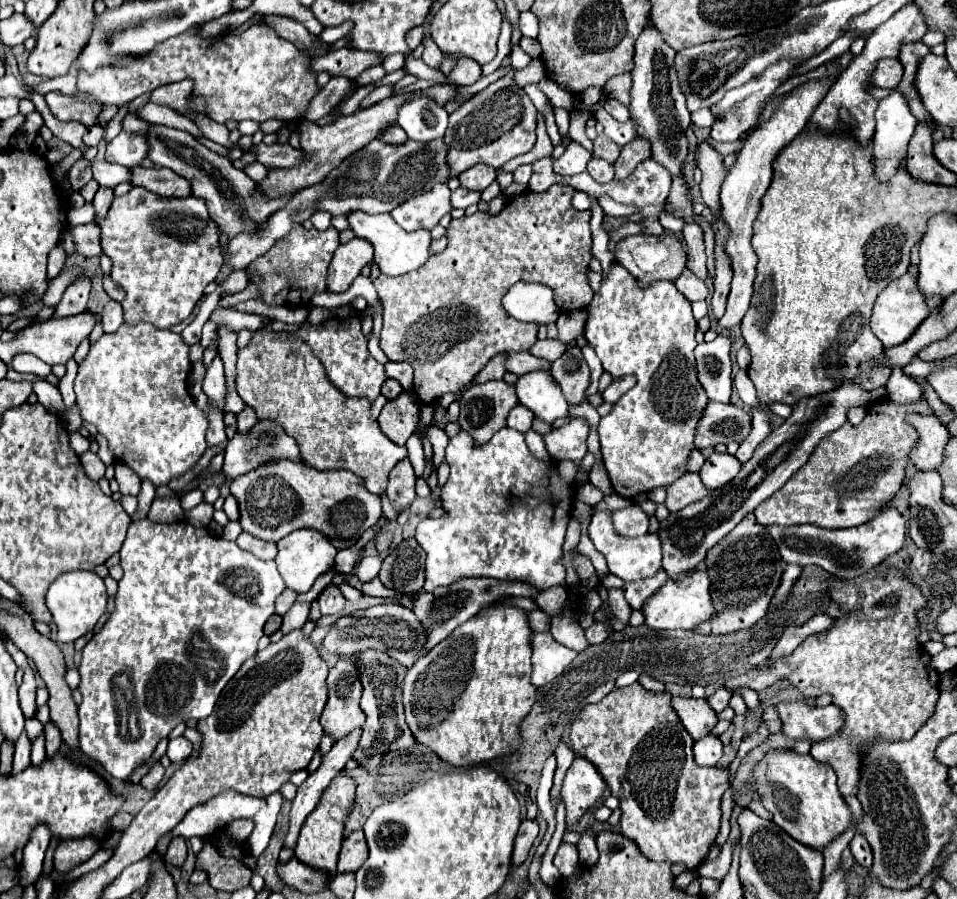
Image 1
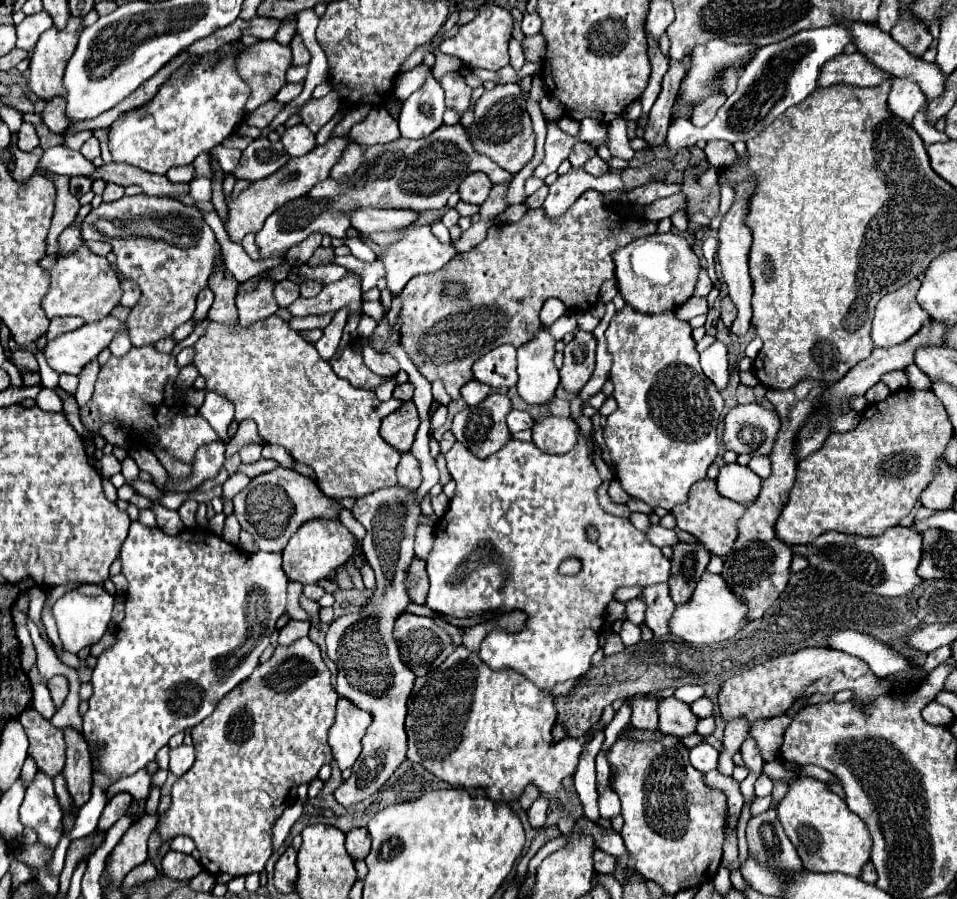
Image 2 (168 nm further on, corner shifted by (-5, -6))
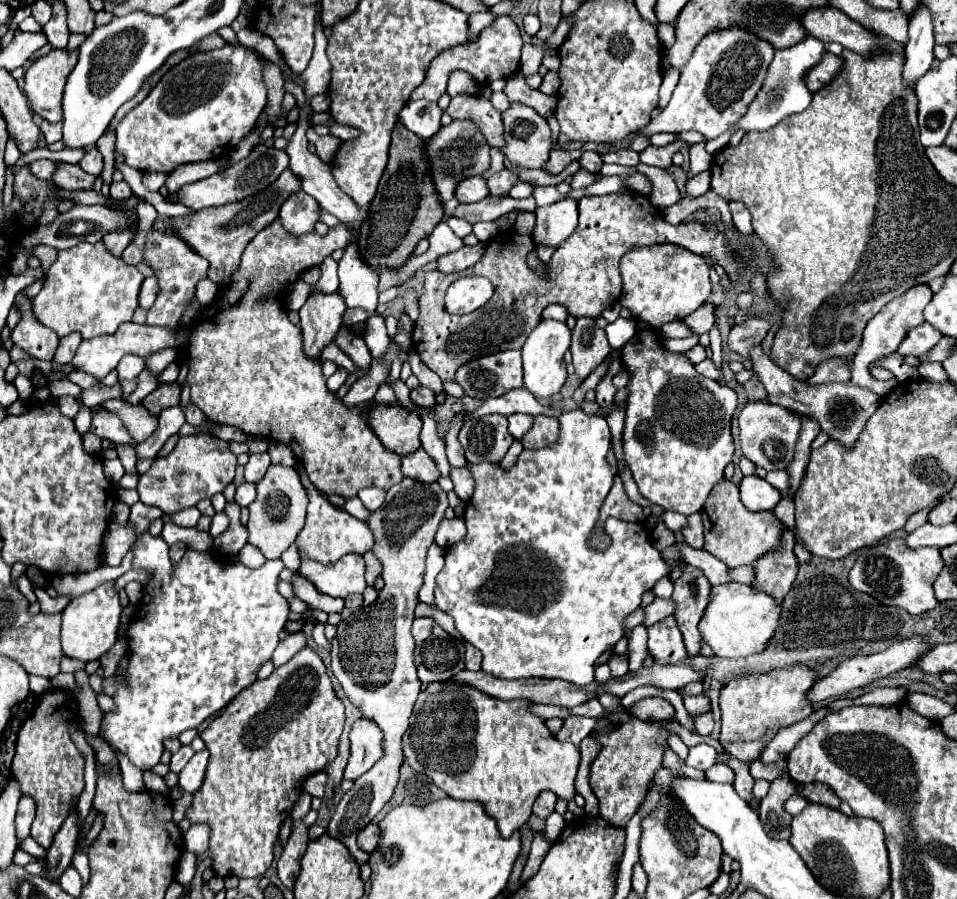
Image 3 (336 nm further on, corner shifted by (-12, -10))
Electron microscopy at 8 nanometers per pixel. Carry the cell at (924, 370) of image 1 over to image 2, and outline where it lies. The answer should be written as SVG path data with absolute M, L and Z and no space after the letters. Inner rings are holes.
M899 370L899 372L889 372L889 374L885 374L883 376L883 382L889 386L889 390L891 392L895 392L895 390L899 390L899 388L907 388L909 386L909 380L907 380L907 374L903 372L903 370Z

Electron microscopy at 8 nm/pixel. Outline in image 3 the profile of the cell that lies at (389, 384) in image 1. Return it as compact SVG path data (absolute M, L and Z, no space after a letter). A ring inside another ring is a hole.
M420 386L420 388L412 390L410 398L412 398L412 402L414 402L414 404L418 404L420 408L434 408L434 404L436 404L434 392L432 392L430 388L424 388L424 386Z

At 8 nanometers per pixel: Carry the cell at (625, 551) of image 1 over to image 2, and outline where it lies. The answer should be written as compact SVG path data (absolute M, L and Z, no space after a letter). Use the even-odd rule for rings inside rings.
M579 434L579 444L577 448L573 448L573 452L567 452L567 454L561 454L561 456L553 456L553 454L545 454L541 452L533 442L521 442L521 440L515 440L511 438L499 452L495 452L493 456L485 458L485 460L479 460L475 458L469 448L461 442L455 442L453 448L445 454L445 460L447 460L447 468L453 476L453 480L457 482L457 488L455 488L455 496L451 498L449 502L449 510L445 512L445 516L437 522L437 530L435 530L435 542L433 542L433 548L427 556L427 574L429 574L429 582L431 582L431 588L429 588L429 594L427 594L427 606L433 608L435 612L443 612L447 616L455 616L455 618L467 618L467 616L479 616L483 612L497 612L497 614L503 614L503 612L511 612L511 610L525 610L529 620L527 620L527 628L523 628L519 634L509 634L509 632L503 632L503 630L493 630L493 634L489 634L483 642L481 642L481 660L485 660L485 664L489 664L493 670L501 670L501 668L513 668L517 672L521 672L525 678L529 678L539 690L543 692L549 692L555 684L561 684L565 680L575 680L579 678L581 674L585 674L591 666L591 656L597 652L599 648L599 628L601 628L601 622L603 622L603 610L607 608L607 604L613 600L613 592L615 588L619 586L651 586L651 584L659 584L659 582L667 582L669 578L669 560L661 554L661 550L653 544L649 544L643 536L643 532L639 532L627 518L617 518L617 516L611 516L607 512L601 510L599 502L597 502L597 486L601 484L601 478L597 474L597 468L593 466L593 462L589 460L589 448L587 448L587 442L583 438L583 434ZM589 528L595 528L599 532L599 538L597 540L591 540L589 538ZM569 556L575 556L583 562L583 568L579 572L579 576L561 576L557 572L559 564Z

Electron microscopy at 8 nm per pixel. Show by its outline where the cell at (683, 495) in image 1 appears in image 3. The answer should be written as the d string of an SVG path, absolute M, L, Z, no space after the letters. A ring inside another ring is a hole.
M722 480L710 492L702 508L702 520L704 520L704 538L706 538L704 550L708 550L712 556L728 564L728 568L736 568L740 564L752 564L764 554L780 548L784 532L782 522L774 516L774 512L750 512L742 504L738 488L730 480Z

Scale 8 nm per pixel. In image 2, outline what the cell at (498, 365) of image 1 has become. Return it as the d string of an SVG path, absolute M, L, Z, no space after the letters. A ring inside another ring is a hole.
M473 380L473 382L465 384L465 388L461 390L461 396L463 396L463 400L467 402L467 406L475 406L475 404L479 404L483 398L487 398L491 392L493 392L493 388L491 388L489 384L483 384L483 382Z

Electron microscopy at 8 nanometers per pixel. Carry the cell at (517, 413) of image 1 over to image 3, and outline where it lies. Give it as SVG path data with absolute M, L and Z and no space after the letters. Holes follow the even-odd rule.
M516 414L516 416L508 416L508 432L518 440L524 436L524 432L528 432L528 428L532 428L532 416L528 414Z

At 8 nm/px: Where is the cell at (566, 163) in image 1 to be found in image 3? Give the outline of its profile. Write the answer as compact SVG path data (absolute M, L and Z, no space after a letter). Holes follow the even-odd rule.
M562 200L544 208L536 208L536 226L532 238L536 244L558 248L578 226L576 200Z

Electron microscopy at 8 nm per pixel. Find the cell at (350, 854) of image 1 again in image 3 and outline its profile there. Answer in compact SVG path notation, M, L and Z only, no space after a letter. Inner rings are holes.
M370 822L370 824L358 834L358 846L360 846L364 852L368 852L368 854L376 848L378 840L380 840L380 828L378 828L378 824L374 824L374 822Z

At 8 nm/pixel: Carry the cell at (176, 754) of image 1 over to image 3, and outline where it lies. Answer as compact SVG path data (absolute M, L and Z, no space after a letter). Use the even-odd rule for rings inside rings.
M202 750L202 752L196 752L190 762L184 766L184 770L180 772L180 786L194 794L200 790L202 782L204 782L204 776L206 776L206 764L208 764L208 750Z

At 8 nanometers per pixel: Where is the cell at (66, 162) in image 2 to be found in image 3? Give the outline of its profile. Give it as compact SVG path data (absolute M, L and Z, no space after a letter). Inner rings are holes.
M34 160L30 164L30 172L40 180L50 180L54 168L56 168L56 162L50 162L50 160Z

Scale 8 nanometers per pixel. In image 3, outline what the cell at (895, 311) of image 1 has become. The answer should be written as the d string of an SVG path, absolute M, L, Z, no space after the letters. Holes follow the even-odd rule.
M918 284L918 286L910 288L908 292L904 292L902 296L898 296L896 300L888 302L888 304L866 324L864 336L862 336L862 344L858 346L856 356L854 356L850 367L852 382L856 382L857 386L868 388L883 397L886 396L892 388L898 385L896 379L890 379L888 381L874 380L874 378L868 374L868 366L870 366L872 362L876 362L878 358L884 358L884 356L896 352L900 340L904 340L904 332L908 332L908 328L920 326L920 324L924 322L922 310L924 310L924 306L926 306L930 300L932 300L932 290L930 290L930 286L928 286L928 284Z

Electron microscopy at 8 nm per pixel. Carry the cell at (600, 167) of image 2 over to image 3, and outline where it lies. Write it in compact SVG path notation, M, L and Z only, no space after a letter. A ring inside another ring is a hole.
M582 152L580 156L580 166L588 172L598 172L600 166L602 166L602 160L600 160L600 154L598 152Z

